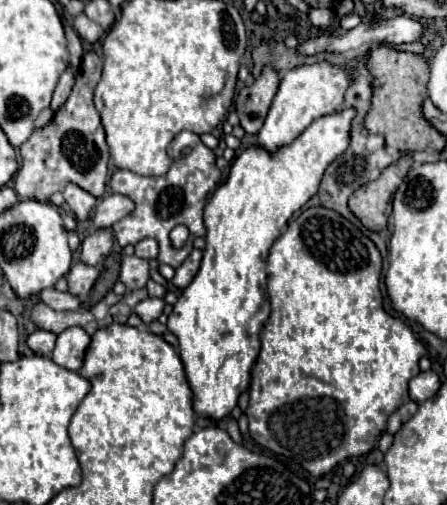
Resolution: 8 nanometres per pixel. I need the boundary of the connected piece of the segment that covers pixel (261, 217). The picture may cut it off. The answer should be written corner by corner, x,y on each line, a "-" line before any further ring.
344,109
340,113
320,117
300,137
296,137
290,145
278,149
274,155
266,153
260,147
250,147
242,151
234,159
226,183
220,185
208,199
204,207
204,223
208,233
200,271
196,273
192,283
180,293
166,321
166,327
178,337
178,347
182,351
180,357
186,369
190,389
194,393
192,407
198,415
216,421
228,417
230,411
238,405
238,397
248,389
252,367
260,353
258,333
264,321
270,317
270,301
266,291
268,275
264,267
270,247
278,239
280,231
286,227
288,219
316,195
324,169
348,147
348,131
352,117
354,109

